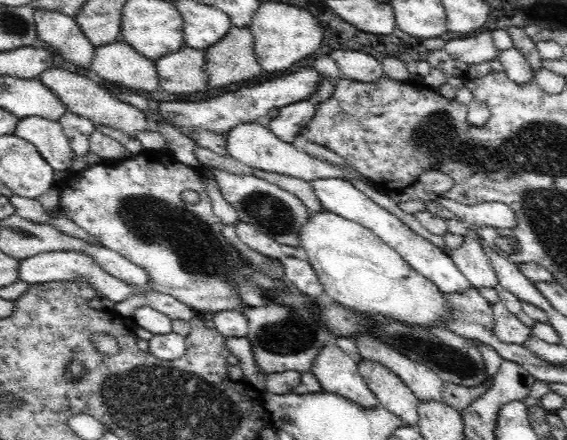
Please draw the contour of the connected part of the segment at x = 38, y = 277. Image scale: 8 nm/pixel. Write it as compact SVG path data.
M51 250L51 252L43 252L37 254L37 256L21 259L17 271L19 271L19 278L17 280L30 285L84 278L85 282L92 284L94 288L102 292L102 296L106 300L112 301L116 306L120 306L123 300L126 300L125 298L129 298L134 293L129 285L111 276L111 274L97 264L97 261L90 254L80 250Z

